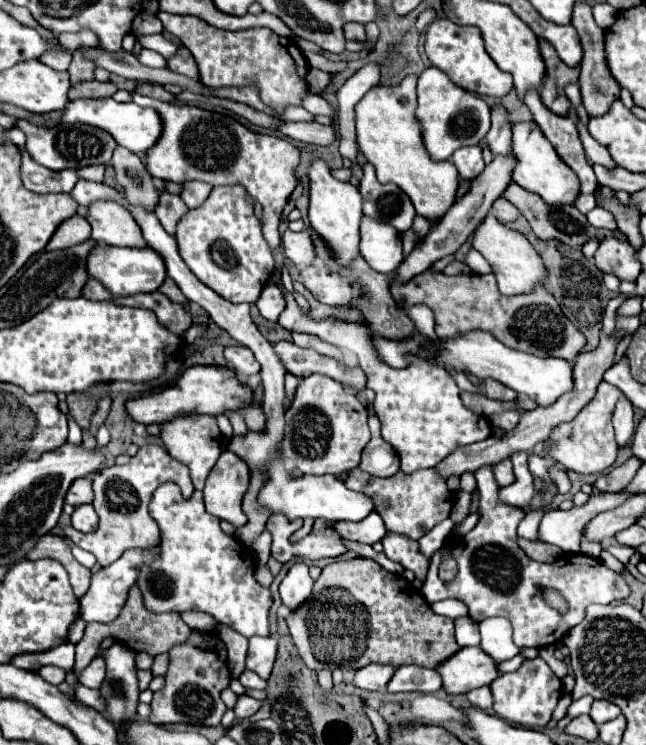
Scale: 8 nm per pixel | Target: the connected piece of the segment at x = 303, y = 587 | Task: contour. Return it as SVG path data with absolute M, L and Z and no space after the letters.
M295 561L291 565L291 569L287 571L287 575L281 581L281 599L283 605L289 609L299 607L299 603L307 601L311 597L311 589L313 589L313 579L309 575L309 567L303 561Z

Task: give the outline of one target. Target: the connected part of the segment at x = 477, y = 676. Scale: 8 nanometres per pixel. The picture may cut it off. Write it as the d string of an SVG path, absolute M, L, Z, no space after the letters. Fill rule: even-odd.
M461 647L449 659L439 663L435 671L443 679L447 693L467 693L489 685L499 673L495 661L481 647Z

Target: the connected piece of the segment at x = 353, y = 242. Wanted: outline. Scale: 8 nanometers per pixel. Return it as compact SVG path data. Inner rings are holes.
M313 161L309 167L309 221L315 233L323 239L327 251L339 267L349 267L359 255L359 225L363 219L361 213L361 195L355 185L343 183L331 177L325 161Z

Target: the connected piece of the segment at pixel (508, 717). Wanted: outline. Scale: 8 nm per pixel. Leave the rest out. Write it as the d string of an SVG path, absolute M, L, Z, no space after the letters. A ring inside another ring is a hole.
M541 657L525 659L516 671L499 675L491 683L491 691L495 699L493 711L497 717L515 725L545 727L561 697L561 689L563 689L561 679L549 669L549 665Z

